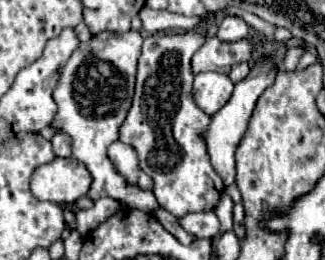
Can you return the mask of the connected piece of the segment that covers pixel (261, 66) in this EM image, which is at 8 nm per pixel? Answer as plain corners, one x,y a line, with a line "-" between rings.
279,45
275,49
275,53
271,53
271,57
265,57
265,59
259,59
251,73
239,81
233,89
233,95
231,99
215,113
211,115
211,123
209,127
201,133
201,137
205,139
205,145
207,145
207,153
209,153
209,161
213,165
213,169
219,173
219,177
223,179
225,187
229,187
233,181
235,181
235,151
247,131
247,125
249,125
249,119
251,119
251,113
253,113
253,107
259,99
259,95
273,83
275,79
275,67
281,65
281,59
283,59
283,53
285,53
285,45

